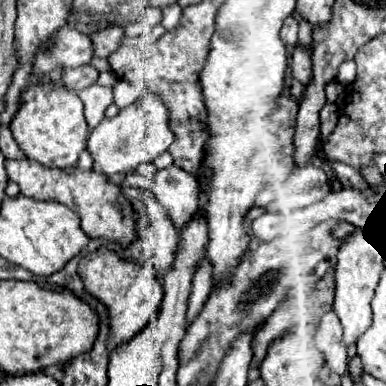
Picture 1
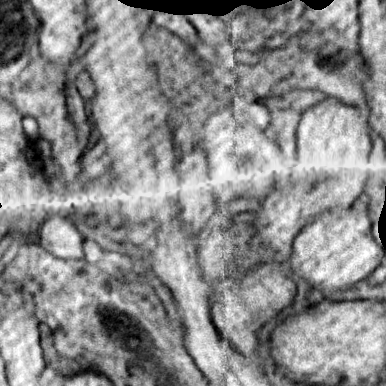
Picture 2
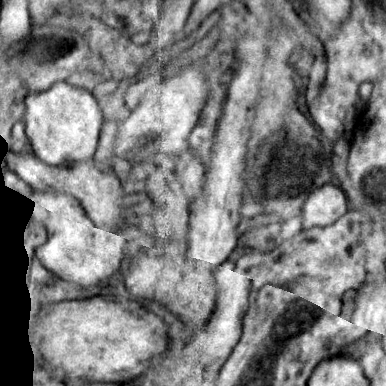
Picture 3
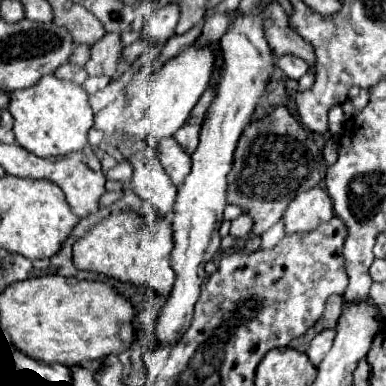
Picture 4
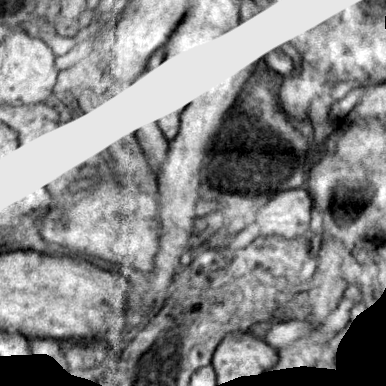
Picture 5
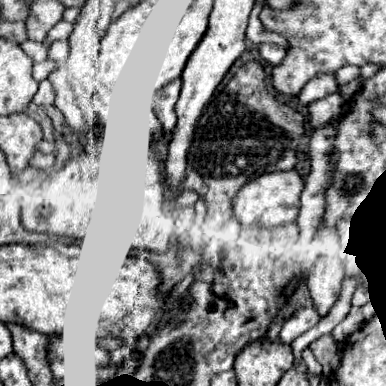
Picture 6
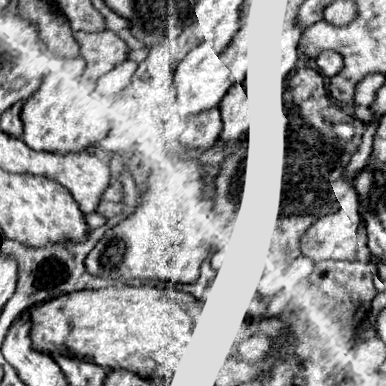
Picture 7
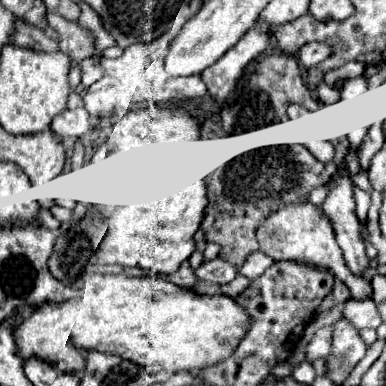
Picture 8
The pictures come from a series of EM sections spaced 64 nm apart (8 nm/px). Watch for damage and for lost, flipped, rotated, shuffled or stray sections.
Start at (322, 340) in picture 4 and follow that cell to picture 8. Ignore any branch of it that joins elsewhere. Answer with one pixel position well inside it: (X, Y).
(320, 348)

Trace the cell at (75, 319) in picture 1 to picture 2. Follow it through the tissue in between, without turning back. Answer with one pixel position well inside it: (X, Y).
(346, 344)

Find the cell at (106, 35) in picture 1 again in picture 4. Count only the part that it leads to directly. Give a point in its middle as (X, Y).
(86, 29)

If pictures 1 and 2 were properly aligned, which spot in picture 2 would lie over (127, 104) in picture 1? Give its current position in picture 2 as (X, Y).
(252, 131)

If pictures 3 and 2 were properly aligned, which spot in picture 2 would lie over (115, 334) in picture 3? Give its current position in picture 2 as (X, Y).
(310, 338)

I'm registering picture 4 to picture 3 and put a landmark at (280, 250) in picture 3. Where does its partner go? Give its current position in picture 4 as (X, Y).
(264, 252)

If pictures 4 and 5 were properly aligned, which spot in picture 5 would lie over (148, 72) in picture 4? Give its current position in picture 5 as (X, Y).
(112, 26)

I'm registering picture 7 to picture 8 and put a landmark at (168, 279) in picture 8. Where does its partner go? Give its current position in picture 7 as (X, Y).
(185, 287)

